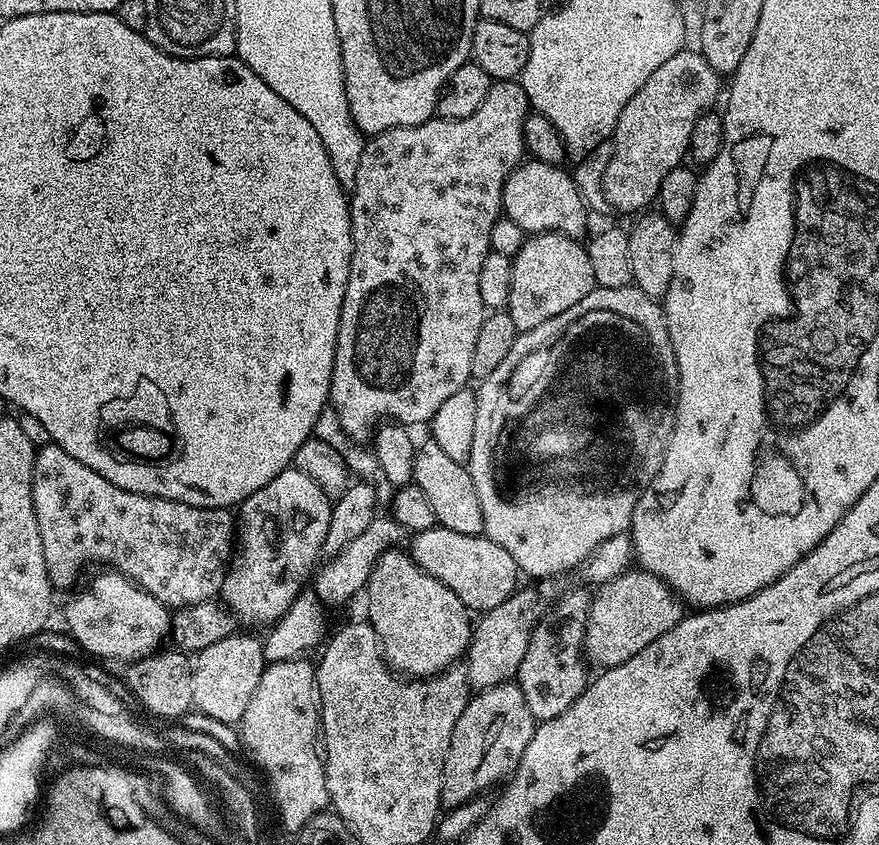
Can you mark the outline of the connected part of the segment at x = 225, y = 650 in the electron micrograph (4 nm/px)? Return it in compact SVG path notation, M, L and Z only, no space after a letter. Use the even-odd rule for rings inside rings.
M233 634L195 653L192 660L192 702L197 713L200 711L202 715L209 716L220 724L239 725L242 714L246 714L246 706L250 703L254 689L258 686L258 678L262 678L266 667L262 640L259 635L256 636Z

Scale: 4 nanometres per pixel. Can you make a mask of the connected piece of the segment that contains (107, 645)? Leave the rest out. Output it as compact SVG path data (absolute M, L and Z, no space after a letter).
M100 570L92 581L89 582L88 588L81 592L73 591L72 597L68 600L68 605L64 608L64 624L67 635L72 638L85 652L88 651L92 656L101 656L104 660L124 660L131 662L141 660L152 655L161 647L160 644L170 636L170 612L164 607L158 598L154 598L148 592L144 592L136 586L133 580L121 575L115 570Z

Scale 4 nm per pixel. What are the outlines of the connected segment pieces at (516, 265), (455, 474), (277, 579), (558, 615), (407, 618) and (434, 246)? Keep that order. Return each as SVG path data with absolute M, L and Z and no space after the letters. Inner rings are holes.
M537 232L525 239L516 256L512 257L512 273L510 274L510 298L506 311L514 322L514 326L521 333L539 326L548 318L558 315L562 310L570 310L586 294L590 294L596 287L594 269L590 267L588 249L579 239L564 236L561 232Z
M431 442L422 443L417 447L414 458L413 481L426 494L430 506L434 510L434 518L439 527L454 530L458 534L479 536L484 531L483 514L475 498L474 484L467 467L461 461L447 456L442 446Z
M295 466L266 482L262 490L239 505L234 555L224 574L219 599L241 625L273 625L306 588L324 550L332 506L333 501Z
M584 588L570 589L561 598L560 604L554 605L549 612L547 609L541 615L536 627L532 630L526 656L522 658L522 664L518 666L516 671L515 683L519 684L526 706L530 706L530 714L537 722L553 720L558 718L558 714L570 710L572 703L584 693L585 688L590 683L590 675L588 676L587 672L589 669L582 657L584 656L584 631L588 621L588 610L592 605L592 596L590 592L587 592L589 589Z
M389 550L378 558L374 570L368 579L369 608L366 617L376 632L376 642L384 654L384 662L397 674L408 678L423 678L434 676L455 665L456 660L468 651L468 643L472 641L473 621L468 621L470 609L450 590L450 586L442 586L438 578L426 574L414 561L407 551L396 552Z
M497 80L490 84L481 105L469 117L460 117L457 120L433 118L424 124L391 128L385 132L375 133L365 143L362 158L358 162L358 174L354 178L354 186L350 189L352 257L350 258L350 274L344 287L344 301L332 367L332 385L328 391L330 411L338 418L349 441L367 441L364 439L367 436L369 439L381 422L395 422L405 426L427 425L438 410L438 406L442 406L442 402L446 402L450 394L458 394L458 390L469 387L473 379L470 362L474 362L474 342L478 338L478 330L482 330L482 322L486 315L482 294L478 294L478 270L482 268L482 258L486 258L490 250L490 230L494 228L494 222L502 215L506 178L526 156L521 132L524 117L529 115L529 112L530 105L524 87L516 80ZM504 107L512 111L512 128L508 128L506 113L500 112L496 116L495 110L492 109Z

